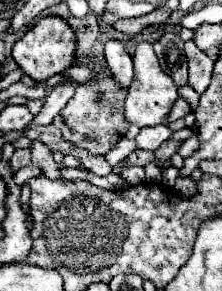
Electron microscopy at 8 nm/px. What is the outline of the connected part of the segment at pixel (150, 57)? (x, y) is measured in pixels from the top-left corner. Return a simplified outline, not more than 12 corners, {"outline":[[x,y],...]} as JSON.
{"outline":[[149,42],[135,46],[125,118],[165,122],[179,98]]}

